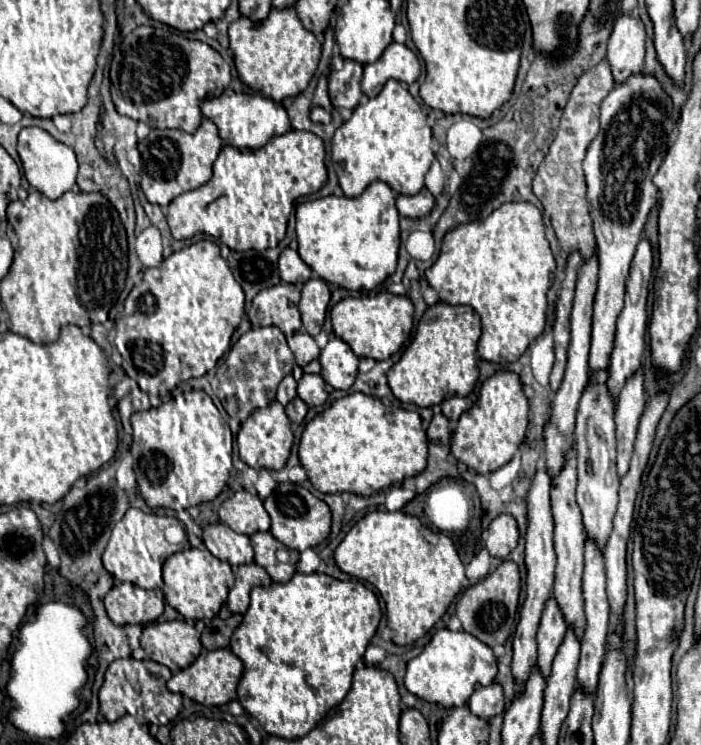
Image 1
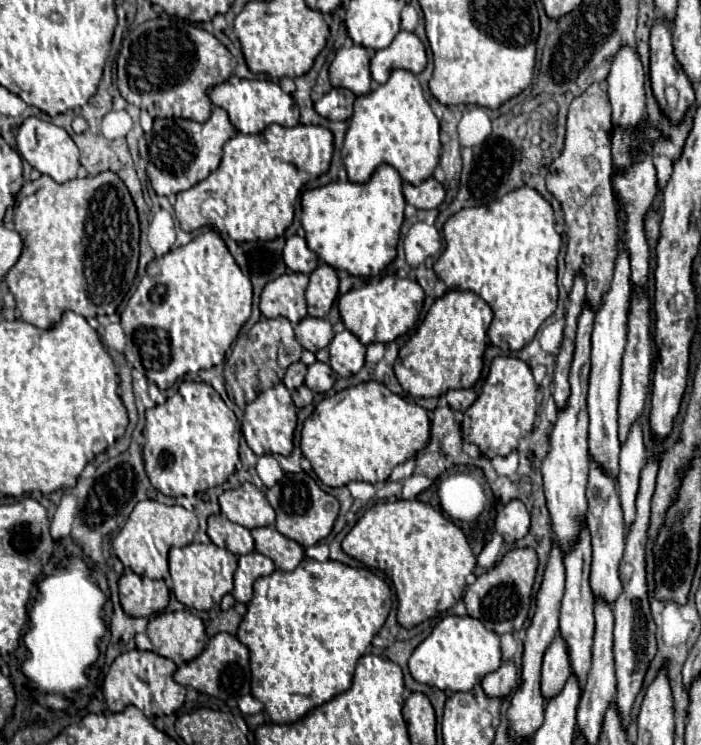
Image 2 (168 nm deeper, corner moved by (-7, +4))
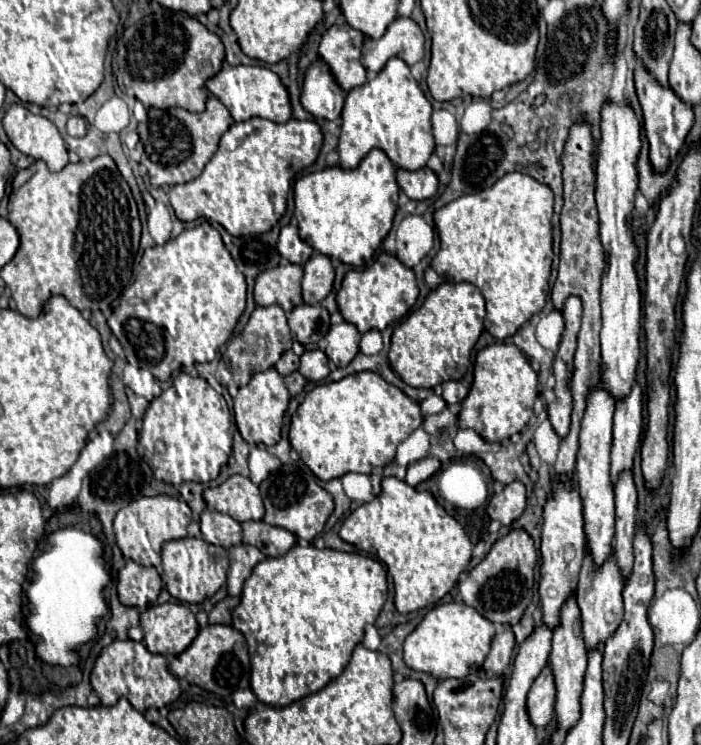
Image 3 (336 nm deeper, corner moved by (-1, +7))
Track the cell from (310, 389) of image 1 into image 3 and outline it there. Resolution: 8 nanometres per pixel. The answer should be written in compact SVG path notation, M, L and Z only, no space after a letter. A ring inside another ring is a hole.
M321 349L317 351L305 351L301 357L301 367L299 373L307 379L307 381L323 381L329 377L329 361L325 357L325 353Z

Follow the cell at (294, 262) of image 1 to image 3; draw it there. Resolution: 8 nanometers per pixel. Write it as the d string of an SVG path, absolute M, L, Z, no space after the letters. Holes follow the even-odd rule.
M283 227L279 241L277 241L277 251L281 253L281 257L285 257L287 261L295 263L295 265L305 265L305 261L313 255L313 249L301 241L297 227Z

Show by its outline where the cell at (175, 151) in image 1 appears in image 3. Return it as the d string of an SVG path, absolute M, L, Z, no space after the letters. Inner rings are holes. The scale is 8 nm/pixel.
M207 99L207 109L203 113L189 113L185 109L149 109L149 145L151 145L151 160L144 154L141 163L148 169L148 175L153 187L179 185L193 181L201 175L207 161L217 151L221 135L233 125L233 117L227 107L215 99Z

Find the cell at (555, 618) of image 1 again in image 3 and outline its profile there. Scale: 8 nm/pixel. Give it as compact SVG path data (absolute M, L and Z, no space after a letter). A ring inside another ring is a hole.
M547 665L539 677L535 679L529 695L527 695L527 711L531 717L531 723L537 729L543 729L555 715L555 697L557 697L557 687L555 687L555 677L551 667Z

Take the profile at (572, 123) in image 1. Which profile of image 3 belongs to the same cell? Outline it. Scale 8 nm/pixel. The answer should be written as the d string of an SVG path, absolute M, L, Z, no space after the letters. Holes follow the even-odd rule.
M581 119L575 121L569 129L569 139L563 149L563 211L561 211L561 261L559 261L559 275L551 289L551 299L557 309L563 307L569 295L577 295L583 301L583 325L577 339L575 351L575 371L571 379L571 393L573 393L573 413L571 413L571 431L567 437L561 439L559 457L555 463L555 473L561 479L567 479L575 469L575 455L577 455L577 439L579 439L579 423L585 411L585 395L589 385L599 379L599 363L601 363L601 349L599 349L599 333L601 333L601 275L605 269L605 251L599 241L599 213L595 203L595 139L591 131L591 121Z

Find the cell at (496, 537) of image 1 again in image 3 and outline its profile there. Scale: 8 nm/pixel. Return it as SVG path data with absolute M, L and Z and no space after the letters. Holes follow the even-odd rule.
M513 481L501 493L491 497L487 505L487 515L499 521L501 525L509 527L521 517L521 513L525 511L525 503L527 503L527 495L523 483Z

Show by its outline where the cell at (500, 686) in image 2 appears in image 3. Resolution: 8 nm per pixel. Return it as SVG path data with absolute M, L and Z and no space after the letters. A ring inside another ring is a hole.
M509 629L505 633L495 635L495 639L491 643L491 653L487 655L487 659L483 663L483 671L489 679L491 677L501 677L505 673L505 669L511 663L513 647L515 647L515 637Z

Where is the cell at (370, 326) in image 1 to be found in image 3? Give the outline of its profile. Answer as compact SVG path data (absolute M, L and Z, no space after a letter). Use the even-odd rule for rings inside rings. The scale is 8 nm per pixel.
M381 253L373 265L365 269L355 269L349 271L343 279L343 285L337 293L337 305L347 323L353 323L359 333L367 333L371 329L383 331L387 325L403 319L409 309L415 305L419 295L417 279L413 271L401 261L397 261L395 255Z

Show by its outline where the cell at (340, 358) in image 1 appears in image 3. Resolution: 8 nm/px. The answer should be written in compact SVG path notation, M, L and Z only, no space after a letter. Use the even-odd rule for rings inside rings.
M339 323L331 325L327 333L327 347L325 355L335 367L347 367L355 355L359 353L359 331L351 323Z

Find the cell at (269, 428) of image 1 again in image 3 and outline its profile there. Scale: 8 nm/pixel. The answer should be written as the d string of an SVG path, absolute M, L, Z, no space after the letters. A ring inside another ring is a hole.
M267 369L263 373L255 373L249 381L249 385L241 387L235 401L233 401L233 411L235 411L235 423L241 433L241 437L249 445L277 445L281 439L281 427L283 427L283 415L289 405L289 391L285 387L285 379L275 371Z

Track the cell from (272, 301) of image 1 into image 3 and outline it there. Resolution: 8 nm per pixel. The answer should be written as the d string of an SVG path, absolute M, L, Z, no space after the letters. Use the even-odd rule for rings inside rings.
M277 265L275 269L263 271L257 281L255 281L255 303L261 307L269 305L279 305L285 313L295 309L297 305L303 303L301 299L301 279L303 279L303 267L301 265Z

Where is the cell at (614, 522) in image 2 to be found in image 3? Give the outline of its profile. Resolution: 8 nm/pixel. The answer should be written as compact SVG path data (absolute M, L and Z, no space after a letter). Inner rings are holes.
M587 545L583 567L579 573L579 583L577 583L577 605L581 609L583 637L585 637L587 649L593 649L593 645L597 645L597 641L601 641L601 645L603 645L605 637L609 637L609 633L613 633L613 629L617 629L617 625L621 623L621 617L623 617L621 591L623 591L623 577L619 573L615 553L611 553L603 565L597 565L593 561L591 549Z

